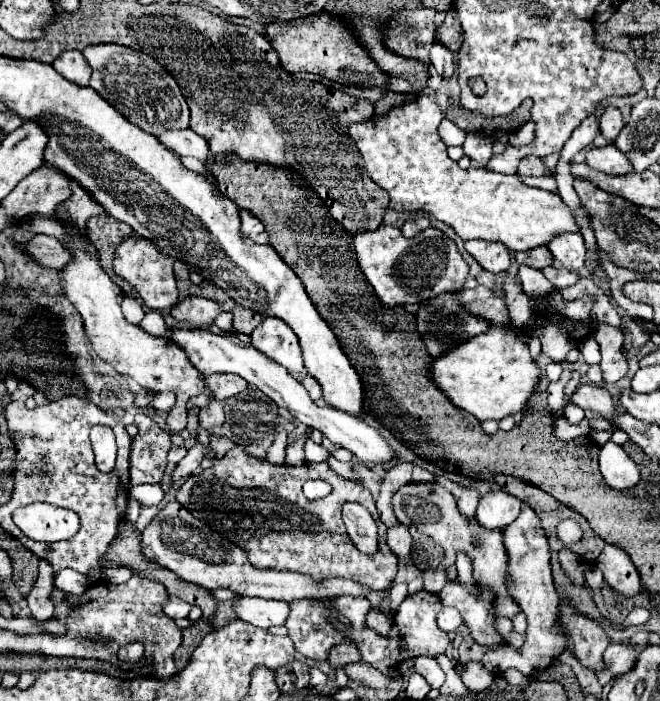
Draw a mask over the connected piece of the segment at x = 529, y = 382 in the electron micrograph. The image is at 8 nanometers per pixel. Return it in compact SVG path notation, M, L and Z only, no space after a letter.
M491 326L487 332L461 344L457 350L435 358L431 378L445 390L455 406L473 414L479 422L503 420L527 412L527 404L539 388L541 368L531 358L529 346L521 330L515 326Z

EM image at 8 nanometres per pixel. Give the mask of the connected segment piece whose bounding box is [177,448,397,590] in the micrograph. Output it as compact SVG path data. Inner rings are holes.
M241 448L229 450L221 460L215 460L215 468L209 468L201 474L189 476L181 488L177 490L177 502L181 502L197 520L205 522L207 526L213 526L219 534L229 538L231 542L237 542L243 550L247 550L249 560L253 560L253 566L257 568L277 568L277 570L297 570L303 574L309 574L313 578L325 578L325 576L341 576L351 578L355 582L361 582L365 586L371 586L371 590L385 590L391 586L395 574L397 574L397 556L389 550L385 534L387 526L381 522L379 512L375 508L375 500L367 488L361 484L347 480L331 470L327 462L319 464L303 464L297 468L291 466L273 466L269 462L259 462L251 456L247 456ZM309 478L319 478L331 484L331 494L321 500L307 500L303 496L303 484ZM345 502L359 502L371 510L371 516L375 518L379 526L379 548L375 554L361 554L353 540L349 538L345 524L341 520L341 506Z

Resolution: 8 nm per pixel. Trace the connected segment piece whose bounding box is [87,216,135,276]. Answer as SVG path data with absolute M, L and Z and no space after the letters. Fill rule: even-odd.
M97 216L91 218L89 222L89 240L99 248L99 258L101 258L101 266L107 270L109 276L113 276L113 254L117 250L117 246L121 246L125 236L135 234L133 228L129 228L127 224L111 218L111 216Z

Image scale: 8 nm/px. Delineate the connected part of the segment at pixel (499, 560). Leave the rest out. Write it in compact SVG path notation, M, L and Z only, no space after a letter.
M437 482L405 484L403 488L399 488L393 494L391 502L395 508L395 516L399 518L401 524L405 524L407 528L415 526L419 532L431 536L435 540L435 544L439 544L444 550L444 559L437 569L425 572L425 588L427 590L439 592L441 586L445 586L449 582L449 576L447 576L445 569L449 566L455 566L457 552L465 552L473 564L473 576L475 576L479 590L489 590L495 594L495 598L511 596L509 570L507 570L509 556L503 546L503 530L487 530L475 518L465 518L459 512L453 494L449 490L445 490L443 486L439 486Z

